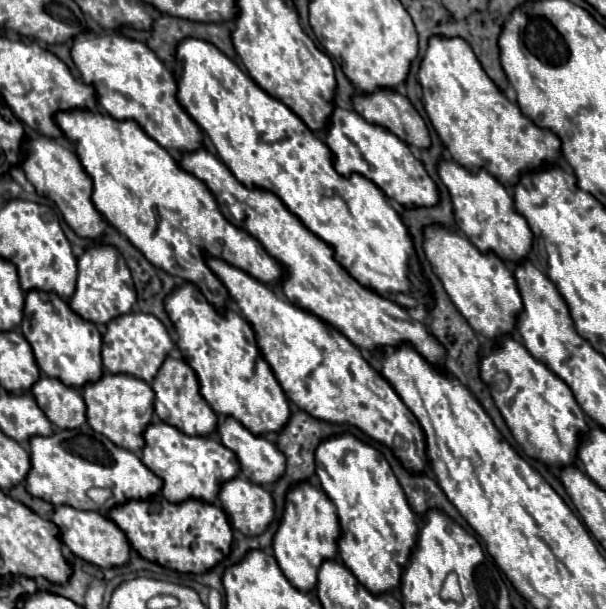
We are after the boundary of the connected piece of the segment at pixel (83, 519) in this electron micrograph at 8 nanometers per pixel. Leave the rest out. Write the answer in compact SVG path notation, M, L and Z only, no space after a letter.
M62 505L62 507L54 509L52 521L60 527L62 543L68 545L76 557L80 557L92 565L98 565L102 569L122 567L130 561L130 551L132 551L130 541L124 535L124 531L110 517L94 513L94 511L80 511L80 509Z

